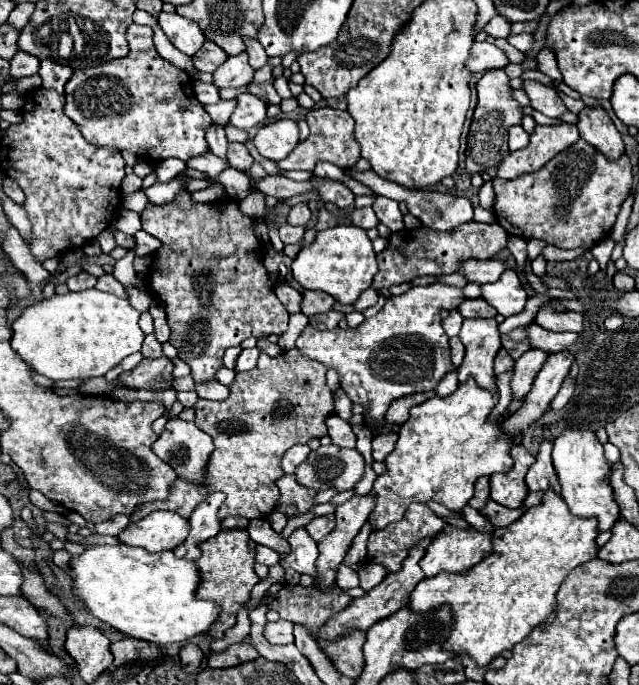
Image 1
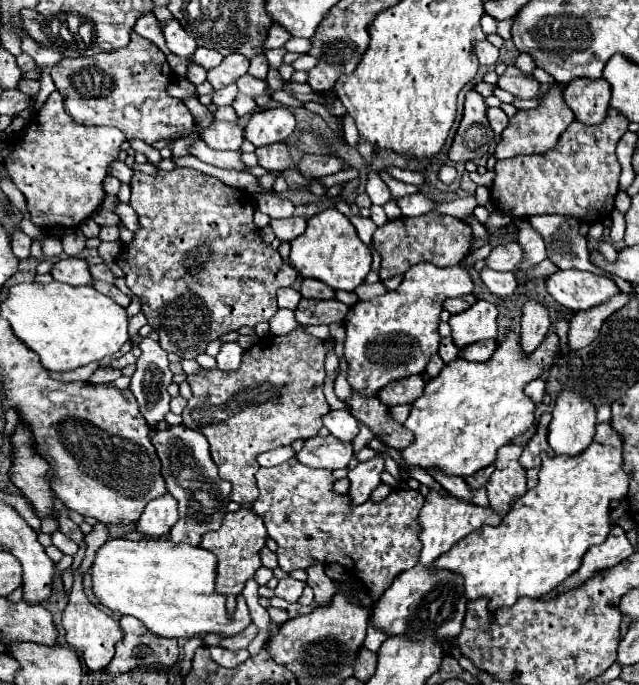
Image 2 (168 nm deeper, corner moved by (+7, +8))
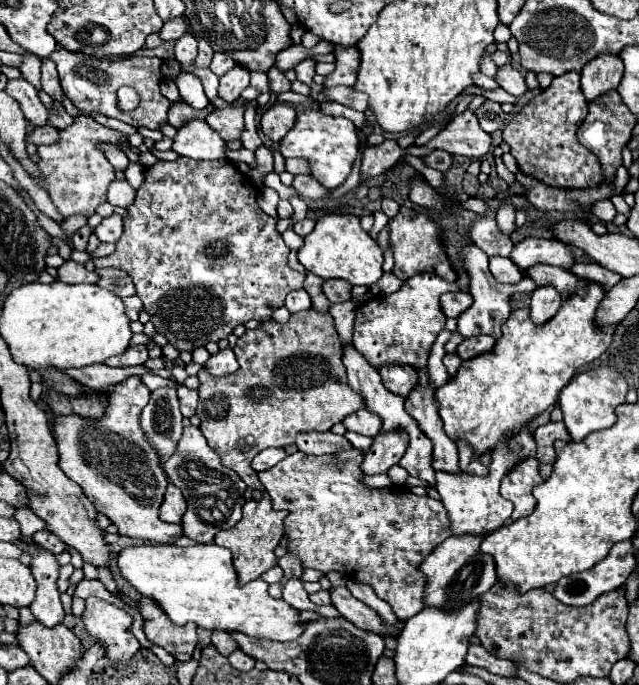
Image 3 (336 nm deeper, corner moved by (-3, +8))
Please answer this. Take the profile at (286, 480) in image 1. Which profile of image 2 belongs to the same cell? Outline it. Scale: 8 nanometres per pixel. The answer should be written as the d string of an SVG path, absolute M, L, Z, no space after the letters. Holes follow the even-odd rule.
M296 457L290 461L270 467L270 469L258 469L256 473L260 497L246 505L252 507L260 517L264 517L264 525L268 529L268 535L278 543L278 565L282 571L292 573L294 569L308 569L308 565L342 565L352 577L356 577L368 593L372 593L372 601L378 601L382 593L388 589L392 579L402 573L404 569L414 567L420 555L420 509L424 505L424 497L420 491L392 491L386 499L380 503L368 499L362 505L350 505L350 497L338 495L332 491L334 475L328 469L308 469Z

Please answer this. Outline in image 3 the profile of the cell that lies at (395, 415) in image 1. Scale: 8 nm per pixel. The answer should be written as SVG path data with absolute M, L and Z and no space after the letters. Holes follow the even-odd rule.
M390 365L386 369L380 369L378 373L382 375L386 389L390 389L394 395L400 395L404 399L418 385L418 373L408 365Z

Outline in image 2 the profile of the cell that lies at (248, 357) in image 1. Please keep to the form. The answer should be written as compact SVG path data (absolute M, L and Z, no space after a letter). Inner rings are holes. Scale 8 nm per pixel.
M224 343L216 355L216 365L222 371L236 371L242 361L242 347L238 343Z

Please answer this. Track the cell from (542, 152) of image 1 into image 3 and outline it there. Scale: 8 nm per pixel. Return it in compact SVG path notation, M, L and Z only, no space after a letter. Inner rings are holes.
M566 73L554 77L548 89L536 95L510 123L504 127L504 143L510 145L510 153L516 159L522 173L538 177L546 185L582 189L602 183L598 159L578 143L576 131L588 115L588 103L580 89L580 75Z

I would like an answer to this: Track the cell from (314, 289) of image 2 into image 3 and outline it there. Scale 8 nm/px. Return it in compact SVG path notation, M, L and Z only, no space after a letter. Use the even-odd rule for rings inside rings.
M326 279L322 283L322 291L330 299L330 303L348 301L350 299L350 289L352 289L352 285L342 281L342 279Z

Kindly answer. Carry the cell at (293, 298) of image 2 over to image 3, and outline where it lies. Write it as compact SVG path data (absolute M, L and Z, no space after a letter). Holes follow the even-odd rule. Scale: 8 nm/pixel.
M298 289L298 291L290 291L288 297L286 297L286 303L290 313L298 313L298 311L306 311L312 307L312 301L308 297L308 293L304 289Z

